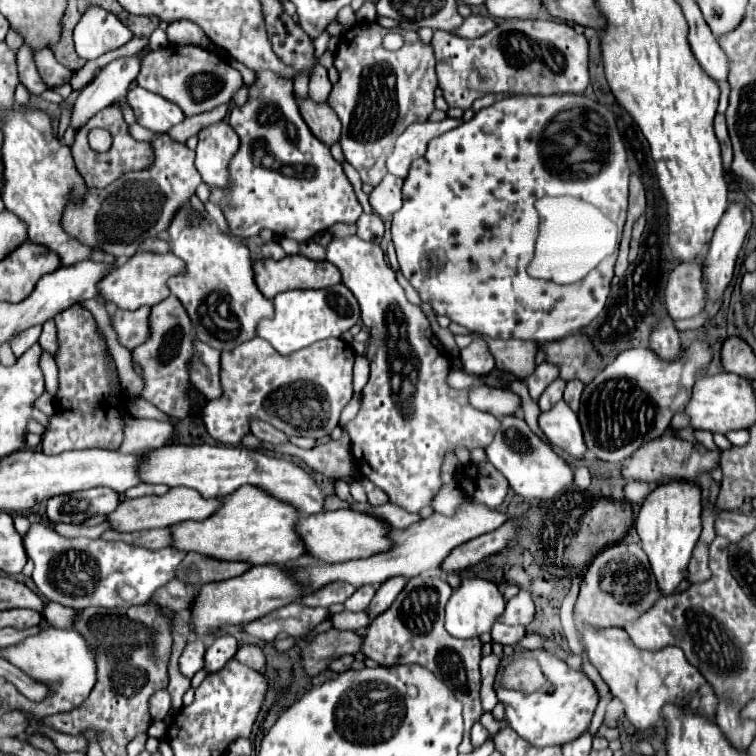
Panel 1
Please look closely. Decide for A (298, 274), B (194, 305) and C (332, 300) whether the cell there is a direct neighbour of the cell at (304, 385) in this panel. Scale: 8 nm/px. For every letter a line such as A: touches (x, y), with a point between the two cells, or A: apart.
A: apart
B: touches (238, 345)
C: touches (297, 350)

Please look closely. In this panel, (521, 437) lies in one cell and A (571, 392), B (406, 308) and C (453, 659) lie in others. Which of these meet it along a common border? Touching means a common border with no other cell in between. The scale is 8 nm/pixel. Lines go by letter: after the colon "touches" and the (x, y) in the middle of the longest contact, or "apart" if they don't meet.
A: apart
B: touches (494, 434)
C: apart

